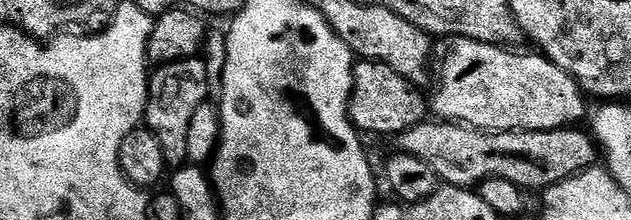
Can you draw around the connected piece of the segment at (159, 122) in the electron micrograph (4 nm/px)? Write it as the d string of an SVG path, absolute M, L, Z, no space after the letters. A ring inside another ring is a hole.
M200 56L188 57L182 61L172 61L160 66L150 76L149 98L145 108L144 124L159 139L165 160L170 166L181 167L189 161L187 155L187 127L201 105L210 100L208 69Z

